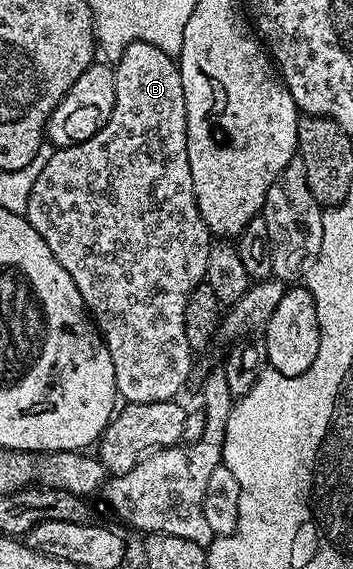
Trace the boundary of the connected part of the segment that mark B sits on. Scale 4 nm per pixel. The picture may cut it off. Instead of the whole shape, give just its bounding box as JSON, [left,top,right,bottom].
[28,42,213,403]

